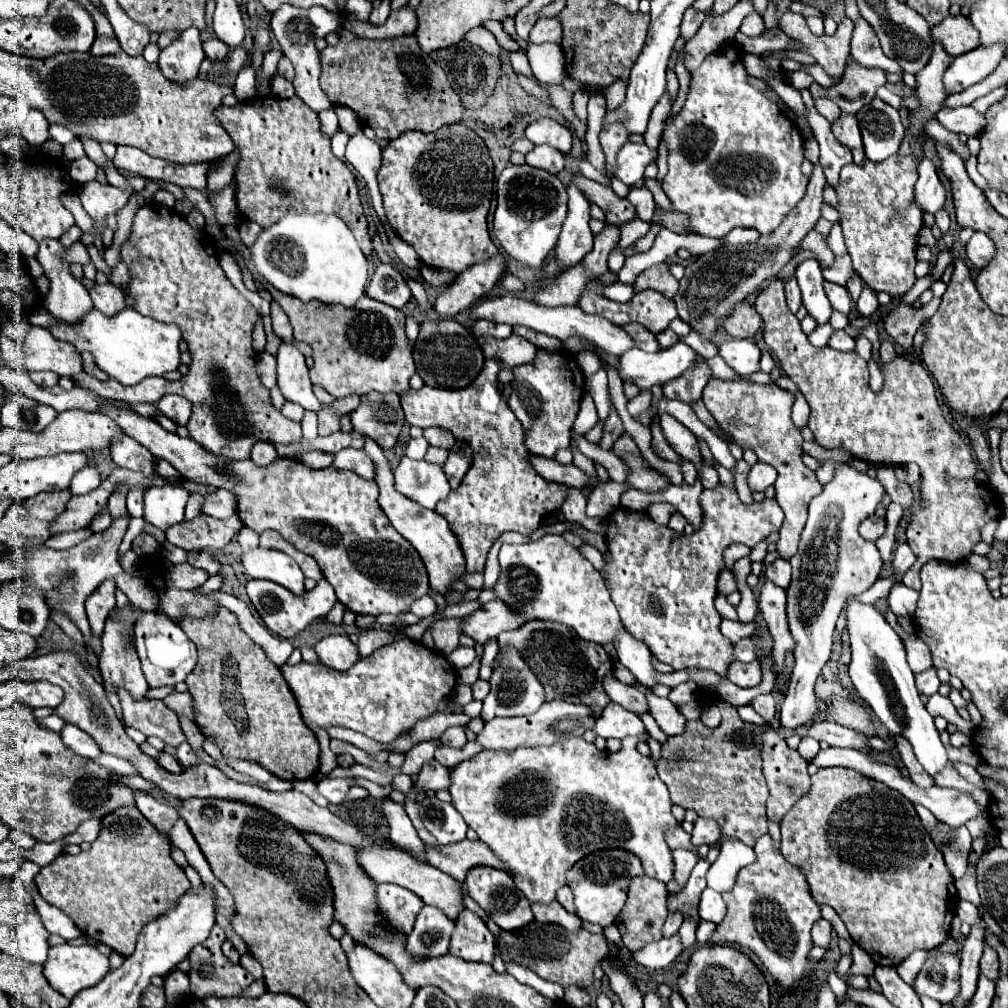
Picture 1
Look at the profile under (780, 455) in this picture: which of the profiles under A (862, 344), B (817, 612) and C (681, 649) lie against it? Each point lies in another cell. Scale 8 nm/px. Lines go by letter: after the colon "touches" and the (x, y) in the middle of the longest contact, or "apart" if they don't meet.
A: apart
B: touches (806, 521)
C: touches (782, 511)

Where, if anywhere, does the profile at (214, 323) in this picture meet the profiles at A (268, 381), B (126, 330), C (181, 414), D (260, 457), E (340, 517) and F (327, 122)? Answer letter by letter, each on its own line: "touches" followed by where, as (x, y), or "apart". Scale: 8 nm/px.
A: touches (258, 375)
B: touches (159, 321)
C: touches (184, 397)
D: touches (256, 443)
E: touches (214, 454)
F: apart

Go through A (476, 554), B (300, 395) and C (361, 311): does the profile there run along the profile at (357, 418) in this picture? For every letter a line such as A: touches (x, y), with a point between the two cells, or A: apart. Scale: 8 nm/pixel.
A: touches (402, 408)
B: apart
C: touches (381, 391)

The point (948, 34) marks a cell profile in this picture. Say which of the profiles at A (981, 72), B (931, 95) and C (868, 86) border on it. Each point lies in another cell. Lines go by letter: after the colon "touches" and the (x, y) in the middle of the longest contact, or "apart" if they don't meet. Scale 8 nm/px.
A: touches (965, 51)
B: touches (943, 50)
C: apart

